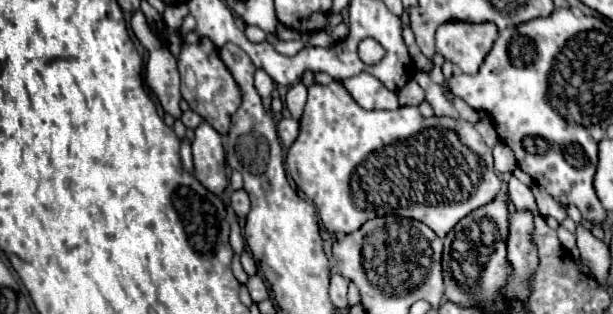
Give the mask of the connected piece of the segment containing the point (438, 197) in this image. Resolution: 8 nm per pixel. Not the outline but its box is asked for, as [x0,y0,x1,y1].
[288,71,500,239]

